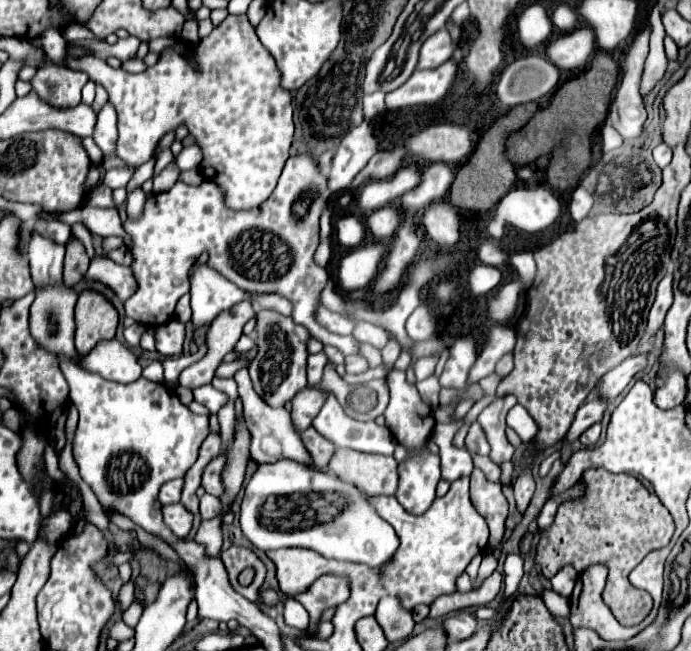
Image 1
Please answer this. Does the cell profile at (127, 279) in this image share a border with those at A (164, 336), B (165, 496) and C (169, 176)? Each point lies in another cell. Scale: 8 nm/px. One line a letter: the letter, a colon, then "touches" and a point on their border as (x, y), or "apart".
A: apart
B: apart
C: apart

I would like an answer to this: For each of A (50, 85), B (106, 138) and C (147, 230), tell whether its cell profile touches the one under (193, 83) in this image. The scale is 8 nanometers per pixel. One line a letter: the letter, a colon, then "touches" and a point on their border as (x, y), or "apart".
A: touches (78, 69)
B: touches (117, 134)
C: touches (256, 206)

